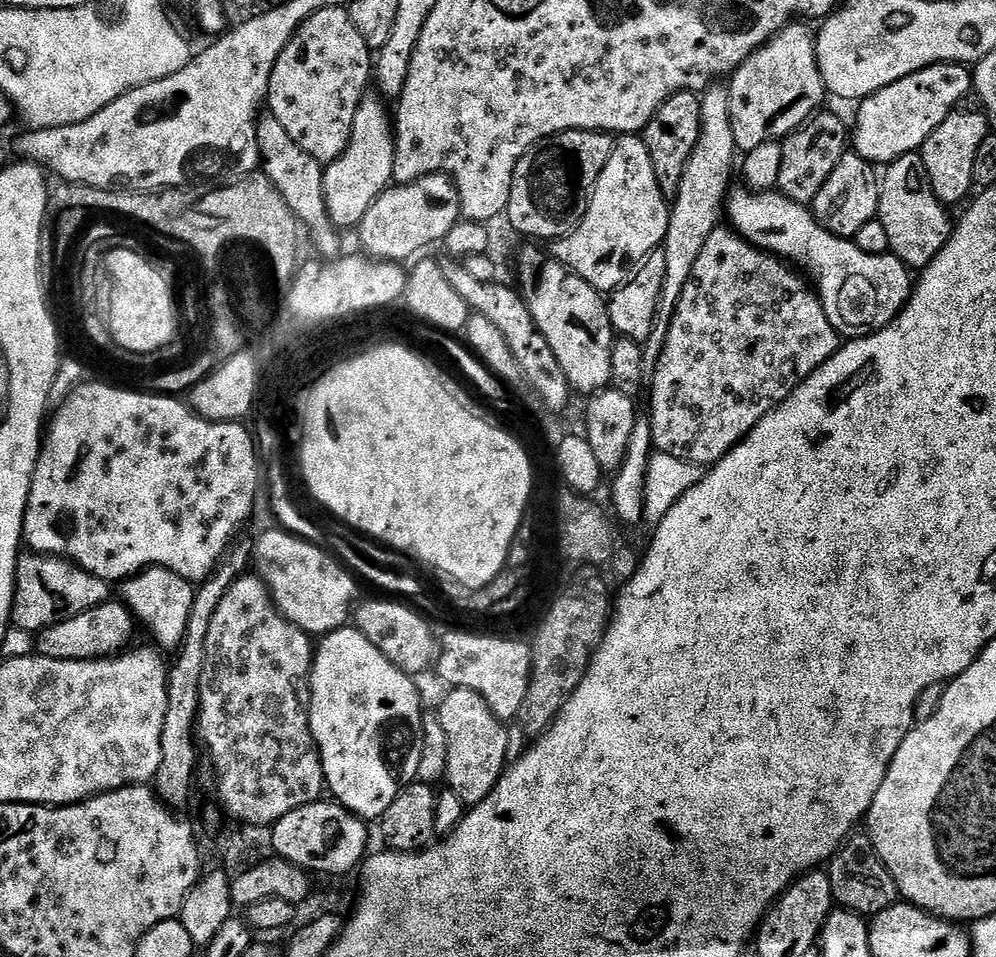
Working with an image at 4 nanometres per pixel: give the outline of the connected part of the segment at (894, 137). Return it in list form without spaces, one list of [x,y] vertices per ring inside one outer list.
[[[931,64],[859,101],[850,144],[873,166],[887,166],[902,154],[920,152],[948,115],[965,103],[973,91],[972,72],[962,64]]]

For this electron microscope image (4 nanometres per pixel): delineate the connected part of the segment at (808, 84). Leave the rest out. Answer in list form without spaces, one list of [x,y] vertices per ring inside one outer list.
[[[789,23],[731,73],[732,84],[727,85],[730,122],[741,153],[771,140],[783,141],[807,124],[823,105],[820,103],[826,97],[826,89],[816,61],[814,32],[804,24],[807,23]]]

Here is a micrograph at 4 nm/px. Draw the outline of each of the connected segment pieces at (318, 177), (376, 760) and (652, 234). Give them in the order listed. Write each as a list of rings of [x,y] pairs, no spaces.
[[[270,114],[263,115],[257,121],[256,133],[261,161],[262,174],[267,177],[275,189],[282,195],[296,221],[303,229],[310,232],[310,240],[319,256],[319,261],[333,264],[343,259],[345,250],[343,233],[326,210],[324,194],[324,168],[320,161],[306,154],[293,139],[290,138],[282,124]]]
[[[354,626],[339,628],[330,632],[319,641],[312,661],[310,677],[310,695],[307,697],[308,721],[316,748],[320,752],[320,761],[324,767],[324,783],[329,793],[333,792],[335,803],[347,808],[353,815],[365,822],[379,821],[384,812],[389,810],[395,798],[392,797],[392,780],[388,780],[388,772],[384,772],[384,764],[380,764],[380,756],[376,756],[376,729],[387,725],[392,720],[408,716],[408,720],[416,720],[422,715],[420,698],[412,694],[413,677],[398,670]]]
[[[621,135],[612,145],[610,162],[606,162],[594,186],[592,199],[588,202],[582,222],[563,240],[557,240],[551,245],[551,255],[568,271],[590,282],[590,286],[594,286],[600,293],[611,294],[648,259],[651,252],[657,251],[663,245],[668,229],[669,211],[669,197],[664,196],[658,186],[654,162],[650,162],[650,150],[643,135]]]

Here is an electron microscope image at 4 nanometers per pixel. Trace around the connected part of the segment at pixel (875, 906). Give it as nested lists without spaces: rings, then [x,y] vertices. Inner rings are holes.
[[[867,835],[849,836],[832,857],[826,871],[830,878],[832,899],[845,912],[856,912],[859,916],[871,918],[897,903],[898,893],[894,878]]]

